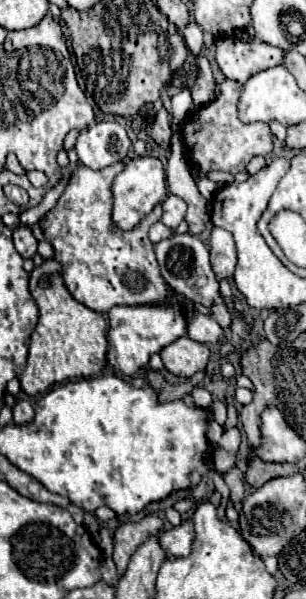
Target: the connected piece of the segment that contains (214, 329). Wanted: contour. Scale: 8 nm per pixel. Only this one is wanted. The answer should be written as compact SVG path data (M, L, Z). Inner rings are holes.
M116 162L110 168L104 170L90 170L86 166L78 166L72 172L70 184L66 186L64 194L58 198L58 204L42 218L40 228L44 232L44 240L52 244L54 248L54 260L60 262L62 266L62 278L64 278L64 286L68 288L68 292L82 302L84 306L88 306L90 310L96 312L108 312L112 306L162 306L162 304L170 304L174 302L176 306L186 308L186 314L190 318L188 326L186 326L186 336L190 340L196 342L218 342L222 338L222 328L208 316L208 314L200 314L196 310L190 310L190 304L186 300L180 300L174 296L174 292L170 290L170 286L166 286L164 278L160 276L156 258L154 258L154 246L148 240L148 228L160 220L162 216L162 204L156 204L156 208L152 210L150 216L144 218L142 224L138 224L134 230L130 232L122 232L116 230L116 226L112 224L110 218L110 206L112 206L112 194L110 194L110 184L114 182L114 178L124 170L124 162Z

